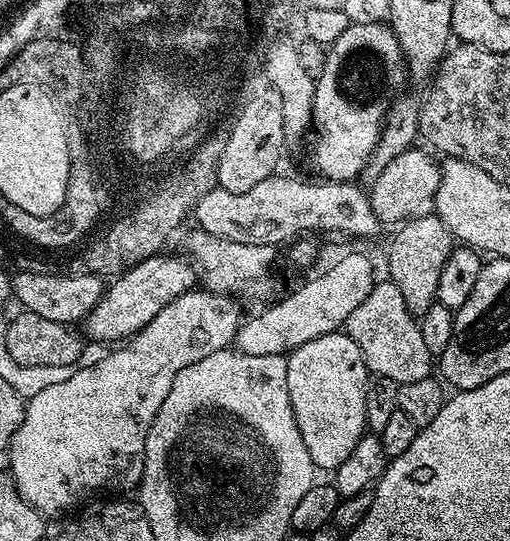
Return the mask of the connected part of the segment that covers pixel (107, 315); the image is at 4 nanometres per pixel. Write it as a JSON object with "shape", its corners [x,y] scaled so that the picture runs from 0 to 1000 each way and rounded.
{"shape":[[[322,468],[292,481],[276,481],[261,495],[224,516],[220,529],[204,534],[192,562],[171,575],[167,604],[169,623],[180,632],[204,636],[233,636],[273,616],[324,562],[347,555],[347,547],[376,534],[386,521],[386,501],[365,475],[341,477],[339,471]]]}

